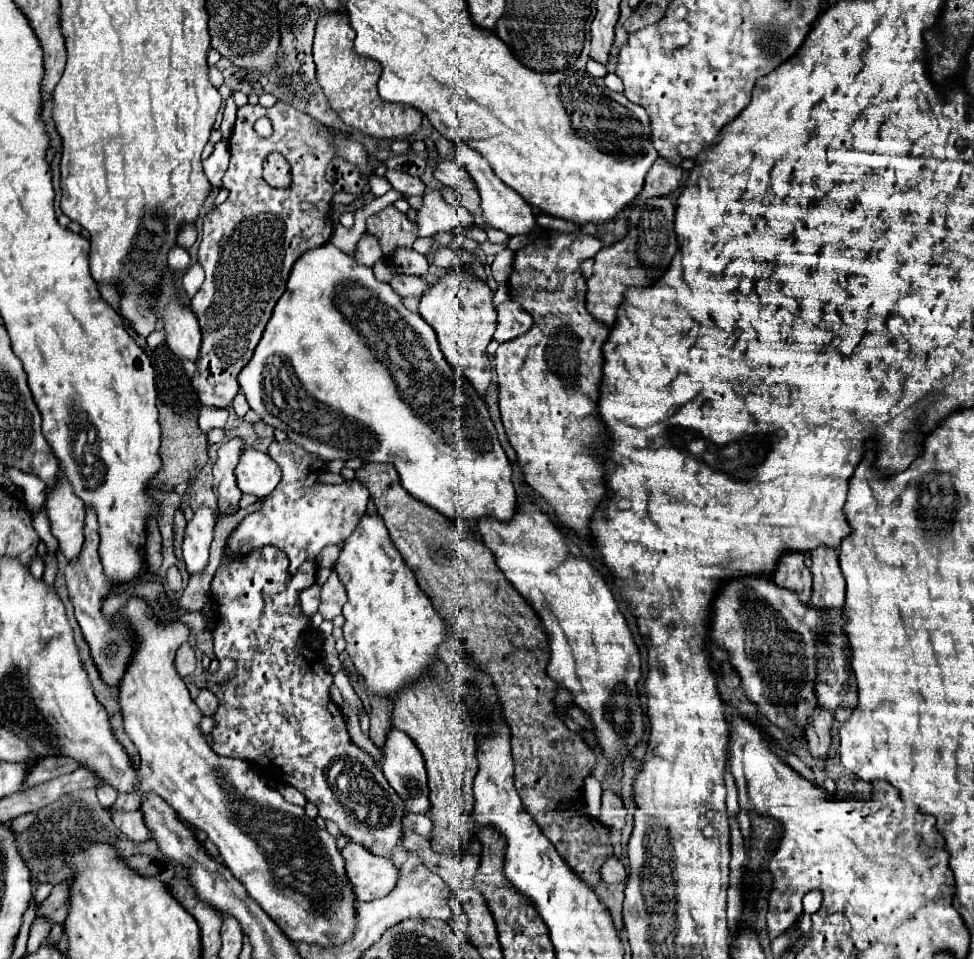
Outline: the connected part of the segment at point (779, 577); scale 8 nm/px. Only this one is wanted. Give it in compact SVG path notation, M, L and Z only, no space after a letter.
M785 554L779 560L779 566L773 574L777 586L787 586L787 590L795 590L803 602L811 604L811 574L803 564L803 554Z

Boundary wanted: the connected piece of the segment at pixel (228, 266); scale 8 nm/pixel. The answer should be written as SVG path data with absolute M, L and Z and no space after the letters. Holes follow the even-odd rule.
M277 102L271 108L263 108L259 104L257 106L247 104L237 110L237 122L229 138L231 162L223 176L223 186L229 188L229 198L221 206L213 208L203 220L203 236L199 244L197 262L205 270L205 282L201 284L195 298L191 300L191 310L195 312L203 334L199 360L195 362L195 374L191 382L203 406L229 408L231 400L239 392L237 374L251 360L253 350L271 318L271 312L277 300L285 292L285 284L293 264L307 250L327 244L333 234L333 222L329 228L333 186L325 180L325 168L335 156L331 134L335 134L333 128L323 126L309 114L299 112L297 108L285 102ZM263 116L267 116L273 124L273 134L269 138L259 138L257 132L253 130L253 124ZM271 152L281 152L291 164L289 188L271 188L263 180L263 160Z

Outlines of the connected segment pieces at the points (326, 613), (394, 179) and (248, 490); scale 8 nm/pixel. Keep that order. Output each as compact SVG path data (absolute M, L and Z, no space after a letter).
M333 570L331 576L327 578L327 582L323 584L319 612L323 614L325 620L333 620L337 614L341 614L341 608L343 608L345 602L347 602L345 586L341 584L341 580L337 578L337 572Z
M387 168L385 178L393 186L393 190L397 190L401 194L407 194L407 196L423 196L425 184L417 176L411 176L411 174L401 172L401 170L389 170Z
M249 448L249 450L243 450L239 456L235 478L243 494L253 494L257 498L263 498L271 494L279 484L281 470L269 454Z

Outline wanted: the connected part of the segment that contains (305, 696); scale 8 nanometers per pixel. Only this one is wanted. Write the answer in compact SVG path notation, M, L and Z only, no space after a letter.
M271 545L263 547L260 553L221 558L221 564L211 580L211 600L217 604L219 614L219 622L213 628L219 670L203 672L203 676L197 678L197 688L211 690L219 700L219 708L213 714L215 726L211 730L211 748L219 756L267 764L283 784L295 786L303 792L303 796L319 808L321 818L337 822L341 834L357 844L363 844L377 856L391 858L403 830L403 800L389 786L381 768L349 738L345 716L329 696L333 678L325 670L321 656L317 656L317 648L309 646L309 634L315 636L315 632L311 632L311 618L301 612L299 592L315 584L317 564L313 560L303 562L297 570L297 578L309 578L309 582L299 582L287 572L287 554Z

